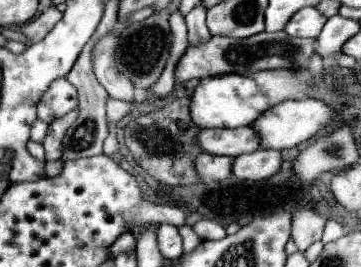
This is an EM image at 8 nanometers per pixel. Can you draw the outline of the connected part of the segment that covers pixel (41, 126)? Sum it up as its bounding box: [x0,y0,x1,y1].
[30,119,48,143]

